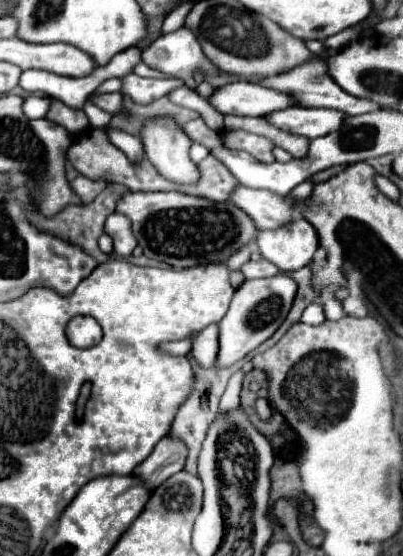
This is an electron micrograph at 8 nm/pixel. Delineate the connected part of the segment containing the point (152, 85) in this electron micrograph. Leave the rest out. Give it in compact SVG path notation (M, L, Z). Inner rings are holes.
M127 73L121 77L121 93L131 97L131 101L139 105L153 103L159 97L183 85L185 83L179 79L145 79L145 77L137 77L135 73Z

